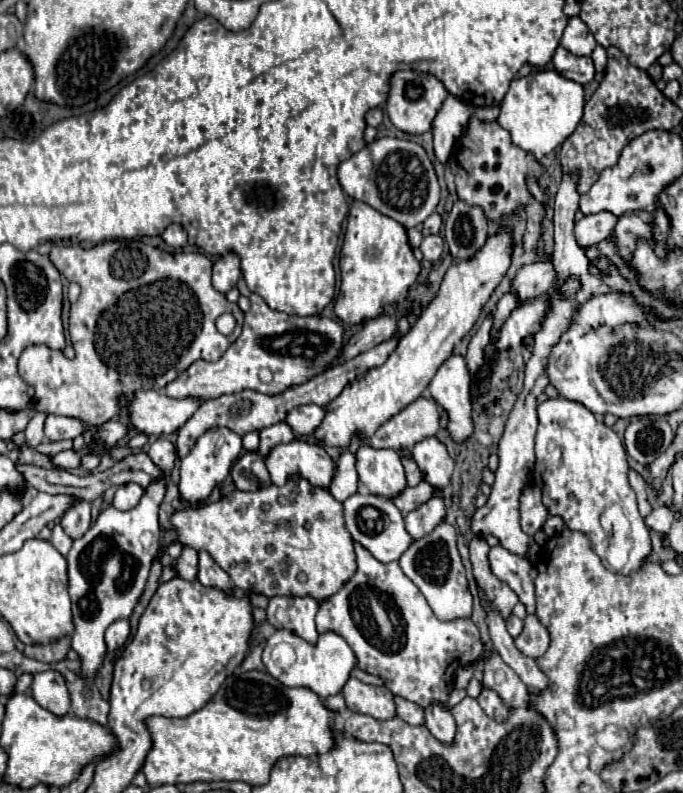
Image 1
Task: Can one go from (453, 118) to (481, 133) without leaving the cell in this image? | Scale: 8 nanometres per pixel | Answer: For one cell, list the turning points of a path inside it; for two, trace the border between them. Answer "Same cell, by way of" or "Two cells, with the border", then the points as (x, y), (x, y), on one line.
Two cells, with the border (447, 165), (456, 140), (462, 135), (463, 129), (474, 115)

